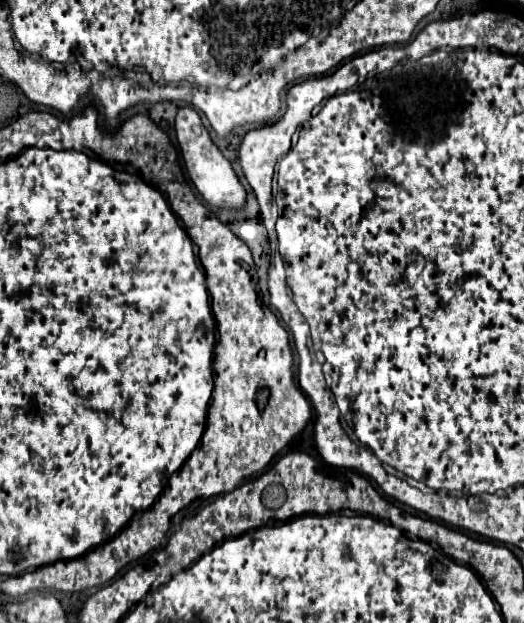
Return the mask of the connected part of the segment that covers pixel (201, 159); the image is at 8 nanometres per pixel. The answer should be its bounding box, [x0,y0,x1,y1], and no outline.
[175,107,247,211]

